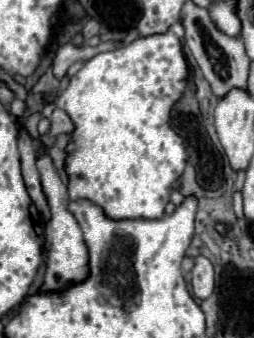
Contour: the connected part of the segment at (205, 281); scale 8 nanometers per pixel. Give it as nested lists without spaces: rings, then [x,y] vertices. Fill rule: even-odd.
[[[195,256],[195,266],[191,270],[193,294],[201,300],[213,294],[213,264],[205,256]]]

